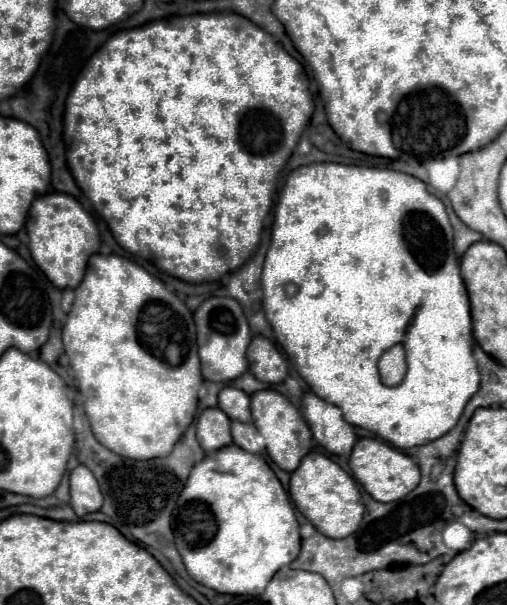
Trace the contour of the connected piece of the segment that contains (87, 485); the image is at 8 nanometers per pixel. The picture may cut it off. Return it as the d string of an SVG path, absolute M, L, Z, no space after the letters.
M78 464L70 472L70 504L74 512L82 518L90 512L100 510L102 502L102 492L94 474L84 464Z

